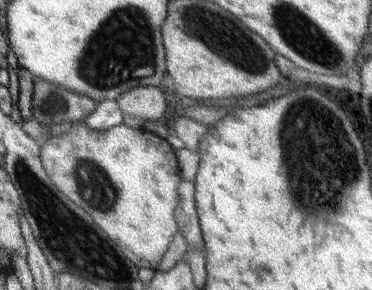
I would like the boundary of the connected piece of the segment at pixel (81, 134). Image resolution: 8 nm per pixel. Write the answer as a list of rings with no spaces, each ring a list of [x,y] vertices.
[[[83,122],[65,126],[39,147],[42,169],[75,206],[82,208],[93,223],[114,242],[137,268],[157,268],[173,234],[177,231],[174,210],[181,181],[174,149],[161,137],[144,129],[117,124],[107,130],[93,130]]]

